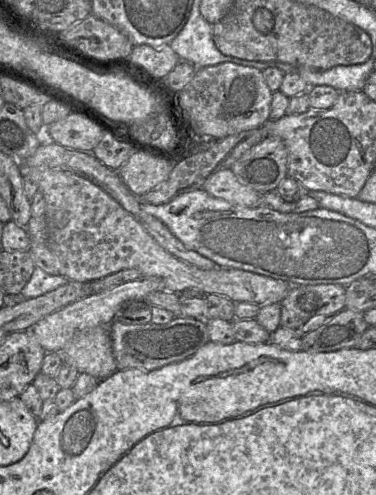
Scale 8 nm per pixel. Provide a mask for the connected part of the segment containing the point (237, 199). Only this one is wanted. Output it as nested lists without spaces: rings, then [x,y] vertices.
[[[223,169],[213,173],[202,188],[214,197],[249,208],[260,206],[262,194],[264,194],[241,183],[231,169]]]

